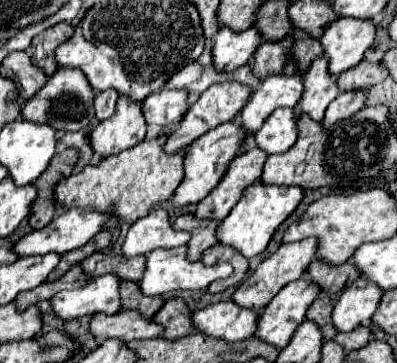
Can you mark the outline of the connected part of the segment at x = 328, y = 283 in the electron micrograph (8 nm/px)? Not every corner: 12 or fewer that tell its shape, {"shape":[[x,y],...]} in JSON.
{"shape":[[321,259],[307,273],[333,299],[361,277],[351,263],[327,265]]}

